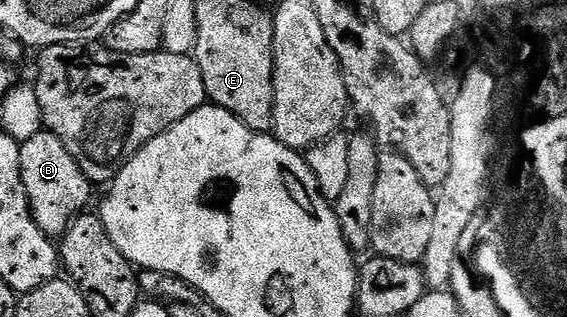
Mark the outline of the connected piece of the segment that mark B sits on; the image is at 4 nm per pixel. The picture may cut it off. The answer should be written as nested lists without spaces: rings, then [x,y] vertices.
[[[42,131],[21,142],[21,178],[35,223],[46,237],[60,238],[88,206],[91,182],[54,133]]]

